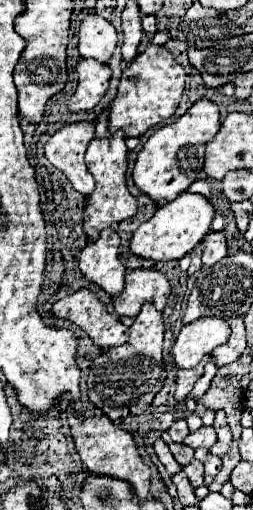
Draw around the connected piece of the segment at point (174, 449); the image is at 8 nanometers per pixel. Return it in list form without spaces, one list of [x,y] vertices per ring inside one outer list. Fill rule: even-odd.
[[[162,432],[162,440],[168,444],[170,452],[176,456],[178,464],[186,466],[186,464],[194,458],[194,450],[192,450],[190,446],[186,446],[186,444],[178,444],[178,442],[174,442],[174,440],[170,438],[170,434],[168,434],[168,432]]]

